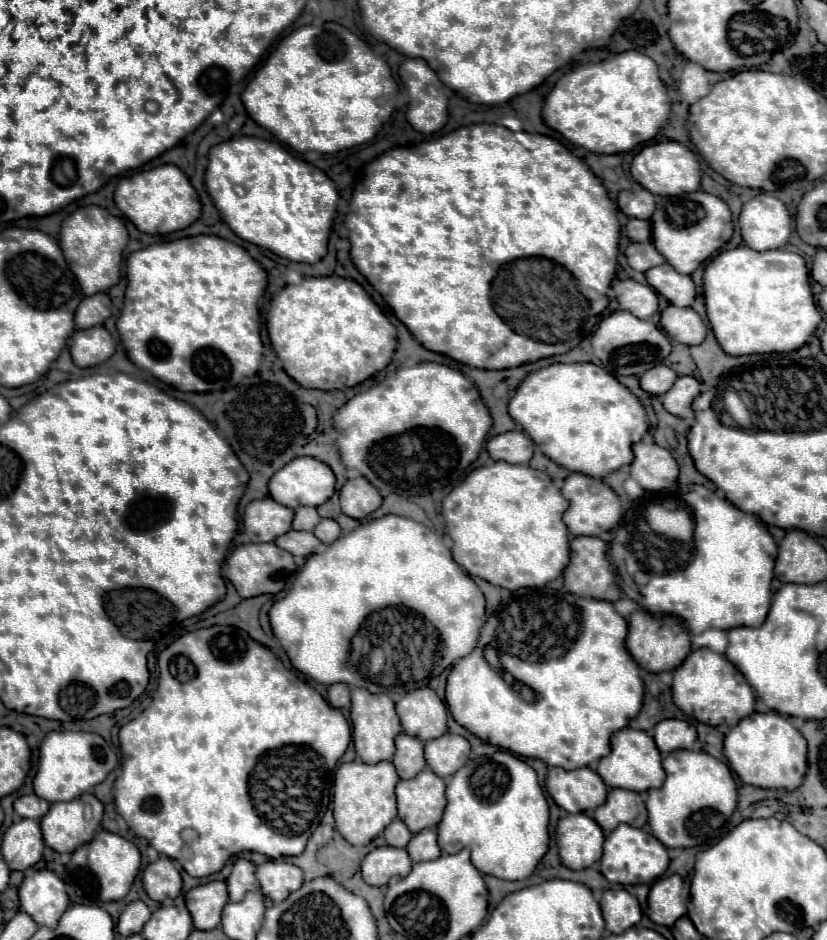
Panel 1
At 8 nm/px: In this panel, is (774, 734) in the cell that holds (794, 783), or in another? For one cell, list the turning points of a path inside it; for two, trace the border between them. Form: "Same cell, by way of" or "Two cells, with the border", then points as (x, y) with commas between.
Same cell, by way of (785, 759)

